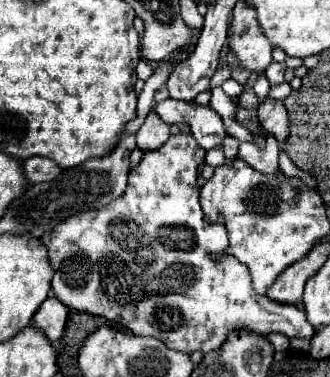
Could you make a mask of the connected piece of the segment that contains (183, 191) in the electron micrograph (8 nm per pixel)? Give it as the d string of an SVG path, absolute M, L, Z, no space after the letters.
M172 134L158 150L152 152L144 152L142 160L132 168L130 176L128 176L128 186L124 190L124 194L116 200L112 200L110 204L106 204L104 208L100 208L98 212L82 212L80 216L72 216L68 220L64 220L64 224L58 224L48 236L44 236L44 246L48 248L48 260L50 266L54 270L52 276L52 290L56 294L56 298L66 304L70 310L78 310L78 312L88 312L88 314L96 314L102 316L110 322L116 322L128 330L132 330L136 336L150 336L150 338L158 338L162 340L168 348L180 350L180 352L214 352L218 350L230 332L236 330L250 330L250 332L258 332L262 336L268 336L270 332L280 332L288 338L312 338L314 336L314 326L306 320L306 314L302 310L298 310L294 304L278 304L274 300L270 300L268 296L258 296L250 284L250 274L248 268L244 264L240 264L240 260L236 260L236 256L232 256L228 250L228 230L222 222L210 222L200 206L200 186L198 186L198 176L200 176L200 166L204 164L204 156L206 150L200 148L196 144L196 138L192 134Z

